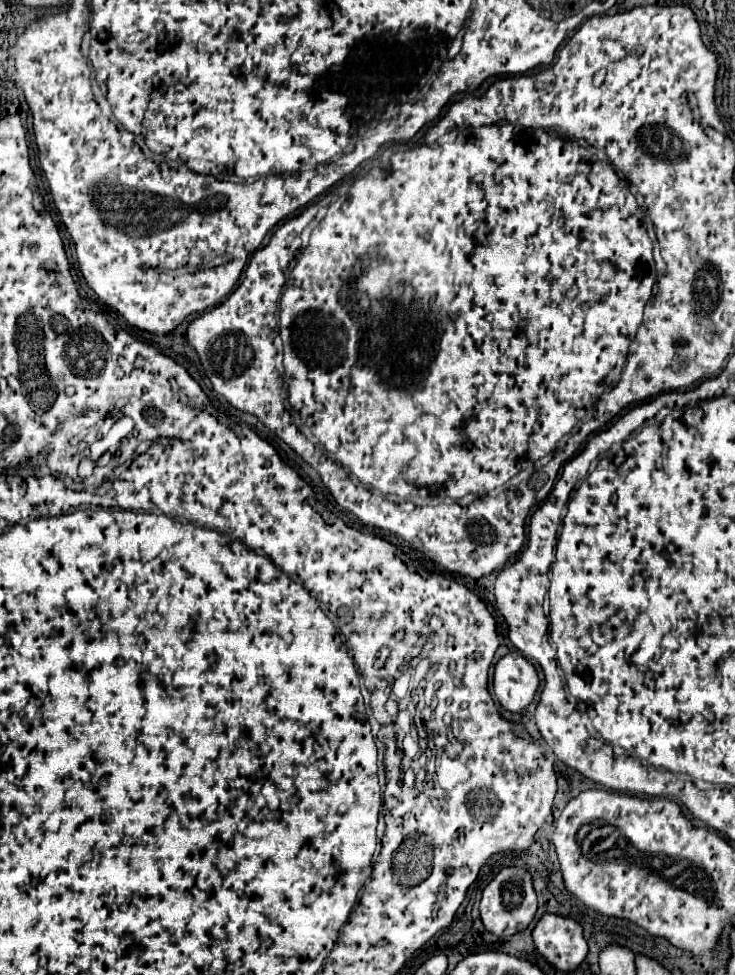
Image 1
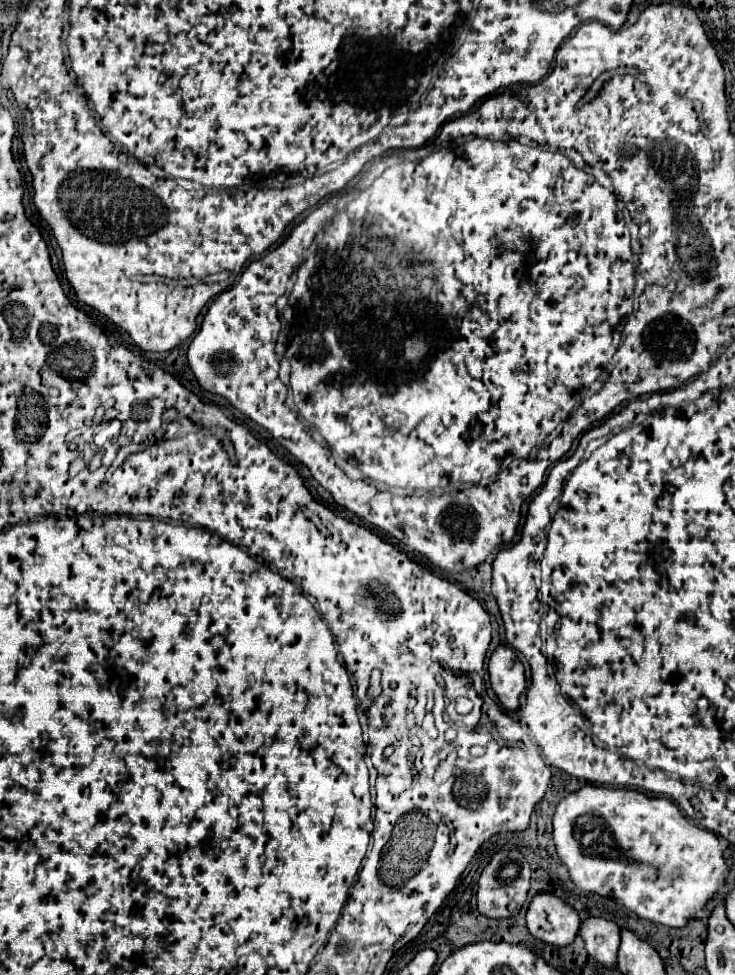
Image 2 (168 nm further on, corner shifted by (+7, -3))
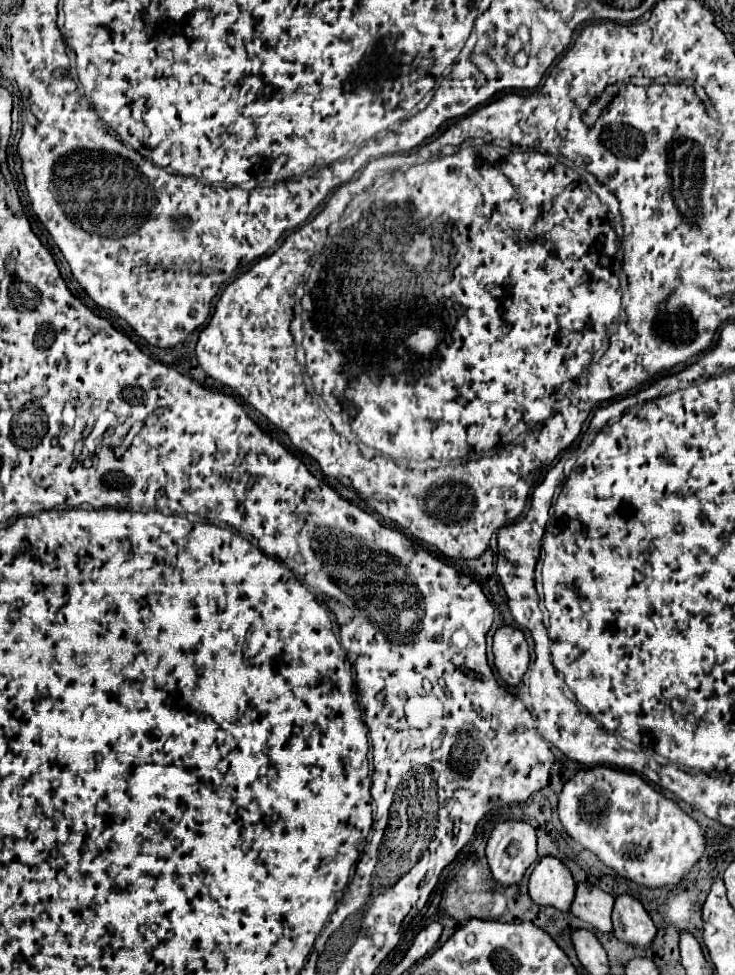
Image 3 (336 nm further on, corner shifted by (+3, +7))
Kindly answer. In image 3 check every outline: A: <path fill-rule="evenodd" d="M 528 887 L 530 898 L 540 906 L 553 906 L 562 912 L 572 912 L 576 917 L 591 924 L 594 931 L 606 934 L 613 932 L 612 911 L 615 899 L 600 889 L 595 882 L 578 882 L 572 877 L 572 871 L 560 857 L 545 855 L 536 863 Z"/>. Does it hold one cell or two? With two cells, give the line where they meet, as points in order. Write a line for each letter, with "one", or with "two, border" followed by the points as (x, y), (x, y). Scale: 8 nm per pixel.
A: two, border (577, 881), (575, 883), (574, 896), (570, 903), (570, 911)

